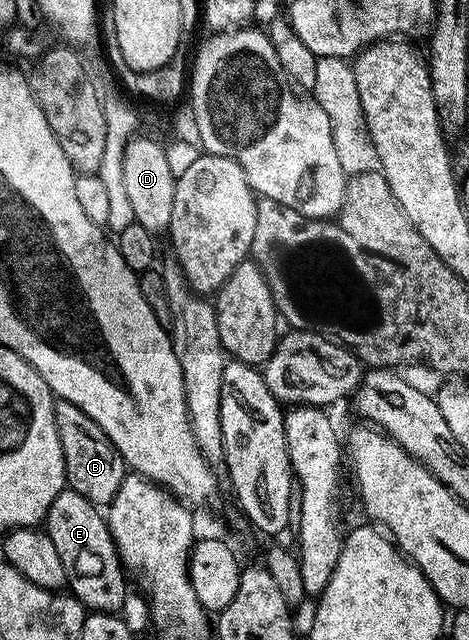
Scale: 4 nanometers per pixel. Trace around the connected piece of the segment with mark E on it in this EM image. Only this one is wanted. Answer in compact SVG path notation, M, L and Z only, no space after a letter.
M66 487L60 494L56 494L56 502L52 502L44 521L44 530L48 538L52 538L52 543L60 554L60 563L64 565L69 591L81 602L83 608L90 612L121 613L121 608L126 604L127 573L118 558L118 547L114 544L110 527L107 526L105 515L100 511L99 505L88 502L84 494L76 494L76 490Z

